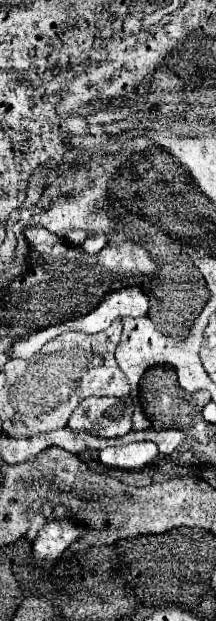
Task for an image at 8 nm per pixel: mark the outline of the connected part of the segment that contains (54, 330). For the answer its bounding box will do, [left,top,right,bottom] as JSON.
[48,285,148,339]

